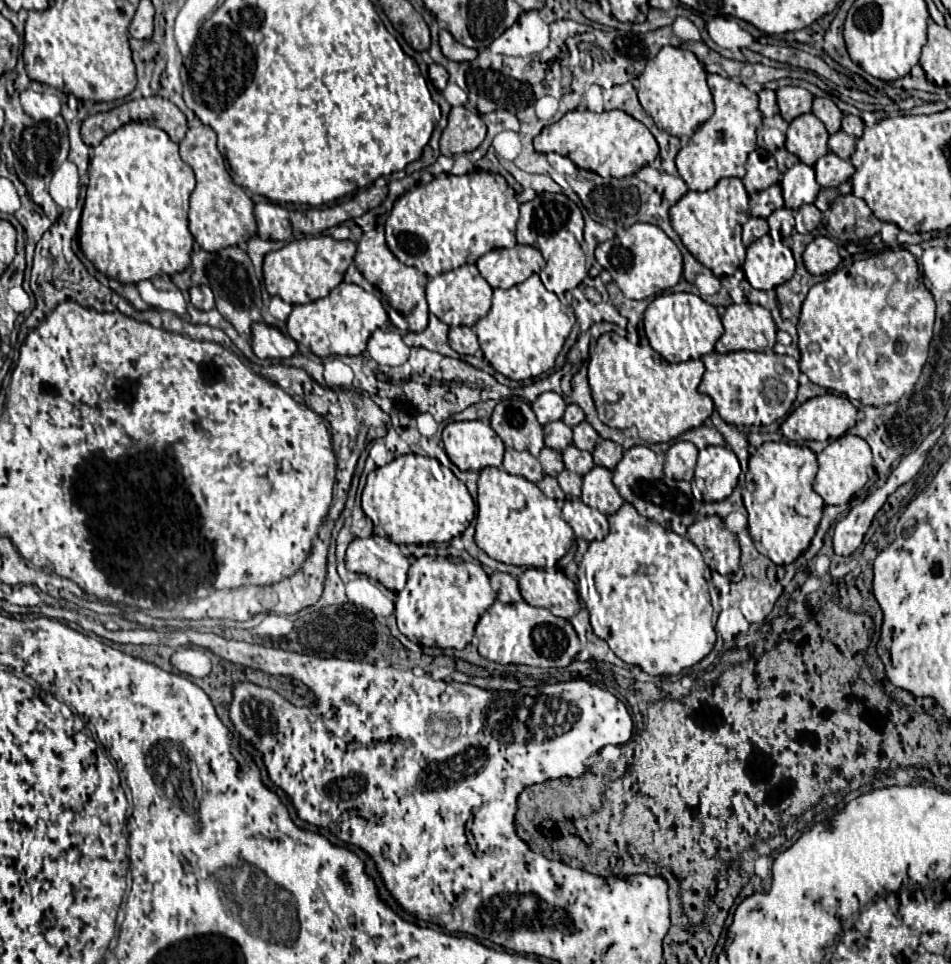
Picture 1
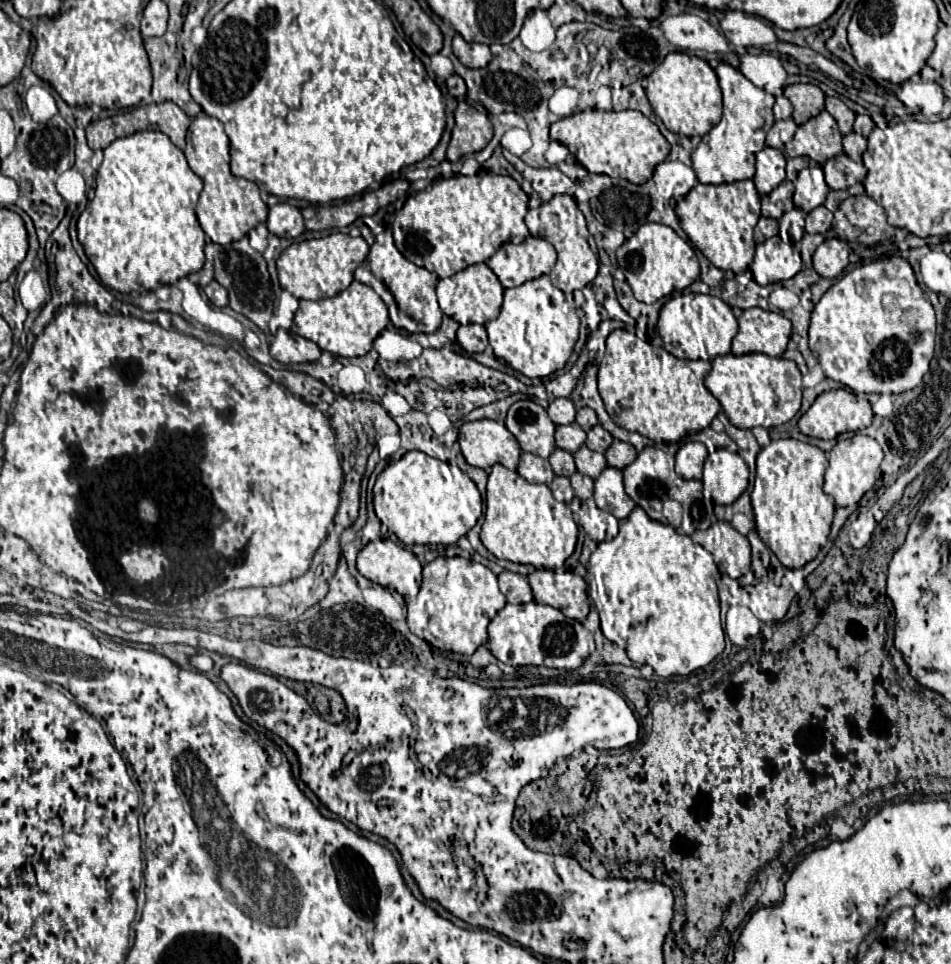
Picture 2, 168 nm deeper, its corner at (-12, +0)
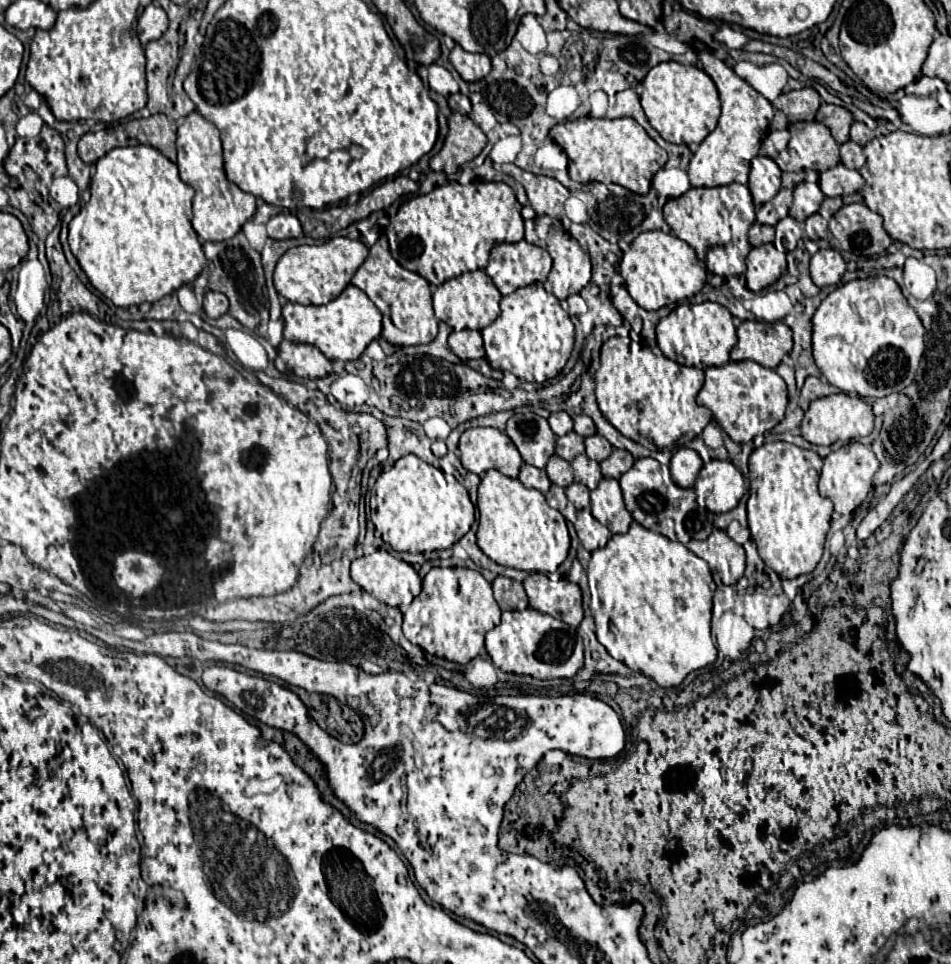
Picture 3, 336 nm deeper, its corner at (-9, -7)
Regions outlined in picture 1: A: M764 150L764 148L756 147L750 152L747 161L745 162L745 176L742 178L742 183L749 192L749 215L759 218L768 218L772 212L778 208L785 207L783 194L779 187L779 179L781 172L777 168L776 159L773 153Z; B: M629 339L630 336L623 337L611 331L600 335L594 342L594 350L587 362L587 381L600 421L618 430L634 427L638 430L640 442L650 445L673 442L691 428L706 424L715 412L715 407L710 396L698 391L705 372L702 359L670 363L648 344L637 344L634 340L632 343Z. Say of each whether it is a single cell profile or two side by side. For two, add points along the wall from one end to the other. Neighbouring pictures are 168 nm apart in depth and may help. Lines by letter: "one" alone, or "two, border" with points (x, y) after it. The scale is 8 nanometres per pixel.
A: two, border (778, 183), (773, 183), (769, 187), (749, 195)
B: one

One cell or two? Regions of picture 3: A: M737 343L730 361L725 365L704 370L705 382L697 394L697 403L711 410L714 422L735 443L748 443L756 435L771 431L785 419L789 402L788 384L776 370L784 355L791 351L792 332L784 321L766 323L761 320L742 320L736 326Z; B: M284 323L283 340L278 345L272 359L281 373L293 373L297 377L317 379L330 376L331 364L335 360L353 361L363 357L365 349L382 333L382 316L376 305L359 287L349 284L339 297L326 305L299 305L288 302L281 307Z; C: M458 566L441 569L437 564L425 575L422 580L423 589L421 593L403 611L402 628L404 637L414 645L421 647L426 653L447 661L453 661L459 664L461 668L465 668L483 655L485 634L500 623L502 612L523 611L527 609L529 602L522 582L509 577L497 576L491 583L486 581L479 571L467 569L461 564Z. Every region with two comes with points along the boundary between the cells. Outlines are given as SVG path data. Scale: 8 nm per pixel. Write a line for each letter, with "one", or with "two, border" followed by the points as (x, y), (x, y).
A: two, border (730, 360), (750, 359), (775, 369)
B: two, border (283, 338), (294, 342), (313, 344), (331, 362)
C: two, border (492, 583), (494, 599), (502, 611)

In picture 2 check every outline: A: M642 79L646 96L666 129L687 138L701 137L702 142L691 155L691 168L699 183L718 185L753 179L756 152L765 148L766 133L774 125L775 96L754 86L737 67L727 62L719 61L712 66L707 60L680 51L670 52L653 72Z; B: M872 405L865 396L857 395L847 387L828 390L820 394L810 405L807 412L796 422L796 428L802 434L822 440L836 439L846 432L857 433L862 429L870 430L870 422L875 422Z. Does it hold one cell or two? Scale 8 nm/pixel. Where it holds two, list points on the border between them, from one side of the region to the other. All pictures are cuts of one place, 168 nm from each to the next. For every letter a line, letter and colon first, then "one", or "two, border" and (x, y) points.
A: two, border (714, 66), (722, 95), (722, 113), (721, 118), (701, 137)
B: one

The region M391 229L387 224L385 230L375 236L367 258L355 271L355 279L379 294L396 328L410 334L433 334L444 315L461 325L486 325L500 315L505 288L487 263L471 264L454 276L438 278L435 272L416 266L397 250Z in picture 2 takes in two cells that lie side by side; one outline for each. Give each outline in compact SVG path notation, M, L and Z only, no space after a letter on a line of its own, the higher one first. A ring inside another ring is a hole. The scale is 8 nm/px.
M387 224L385 230L375 236L374 244L369 246L367 258L355 271L355 279L379 294L384 305L388 307L390 321L396 328L410 334L433 334L441 325L444 316L436 299L438 275L416 266L404 257L396 248L391 229L391 225Z
M485 262L471 264L449 278L438 278L436 284L436 299L440 310L458 324L486 325L500 315L505 288Z

